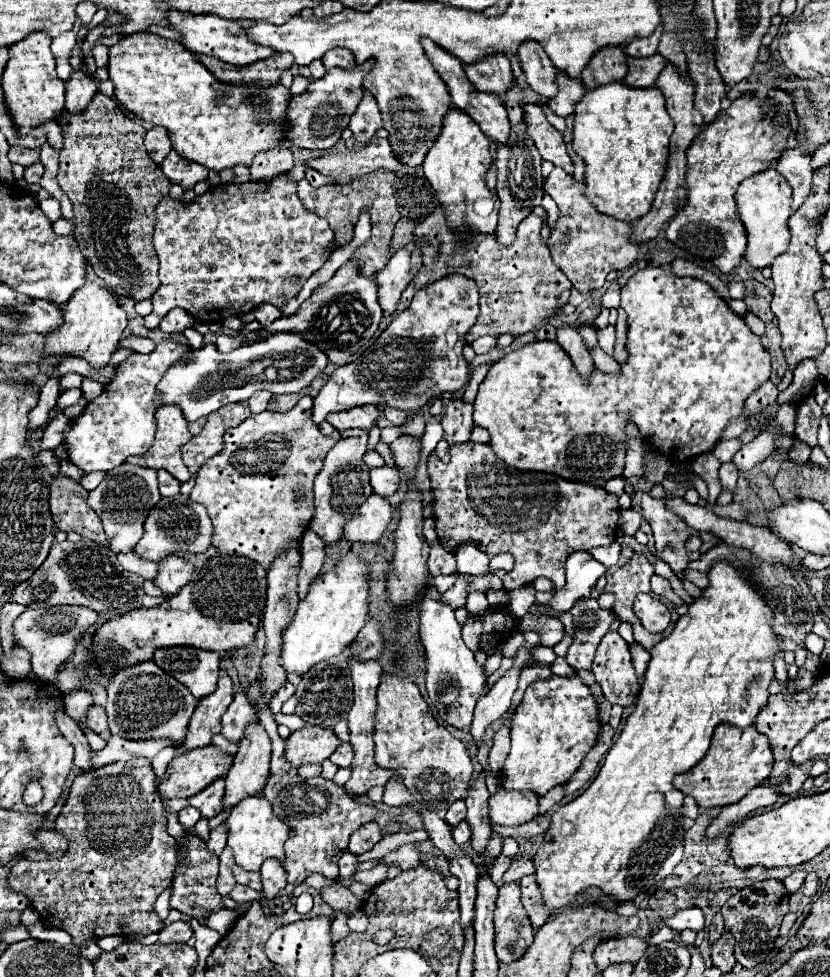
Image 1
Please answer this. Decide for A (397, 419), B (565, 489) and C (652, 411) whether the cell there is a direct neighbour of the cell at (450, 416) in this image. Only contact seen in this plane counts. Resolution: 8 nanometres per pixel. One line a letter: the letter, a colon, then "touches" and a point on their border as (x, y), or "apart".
A: apart
B: touches (460, 443)
C: touches (472, 415)

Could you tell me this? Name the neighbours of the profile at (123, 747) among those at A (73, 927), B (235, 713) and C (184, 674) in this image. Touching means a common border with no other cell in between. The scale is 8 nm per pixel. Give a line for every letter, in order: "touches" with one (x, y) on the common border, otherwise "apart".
A: touches (124, 761)
B: apart
C: apart

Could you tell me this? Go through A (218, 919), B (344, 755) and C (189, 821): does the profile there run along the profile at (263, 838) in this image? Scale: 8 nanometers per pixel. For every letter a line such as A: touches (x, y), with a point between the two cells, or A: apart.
A: apart
B: apart
C: apart

